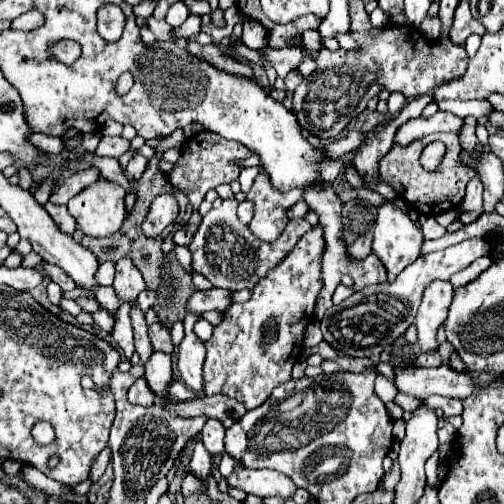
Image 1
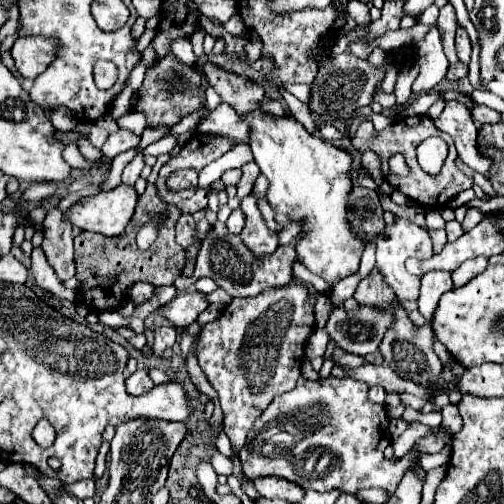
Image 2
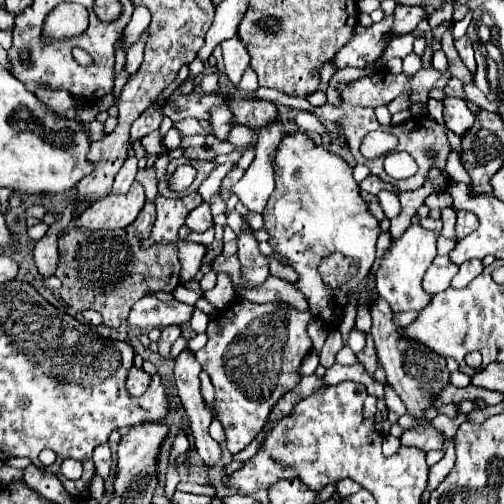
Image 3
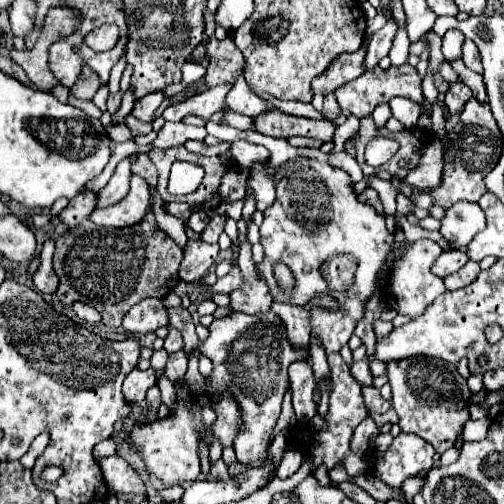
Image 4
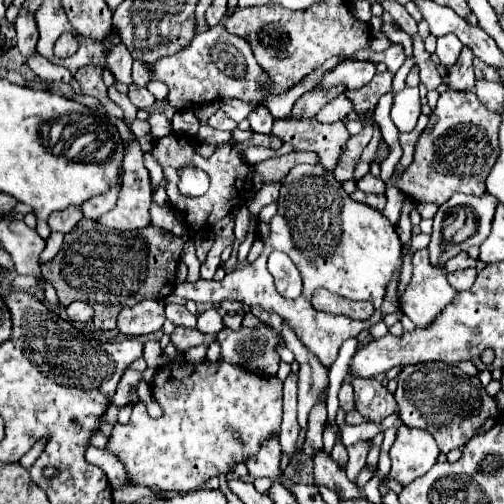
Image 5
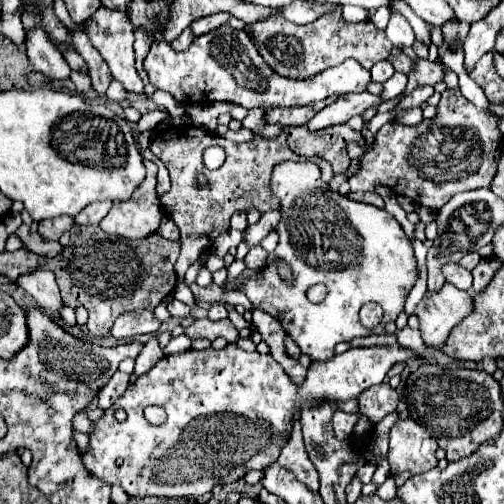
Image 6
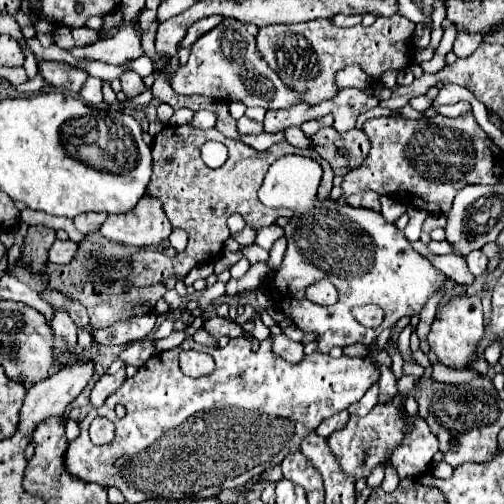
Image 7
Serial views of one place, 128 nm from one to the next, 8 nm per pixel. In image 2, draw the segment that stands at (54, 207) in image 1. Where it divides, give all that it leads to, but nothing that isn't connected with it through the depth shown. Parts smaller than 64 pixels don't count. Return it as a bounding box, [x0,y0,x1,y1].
[42,208,76,282]

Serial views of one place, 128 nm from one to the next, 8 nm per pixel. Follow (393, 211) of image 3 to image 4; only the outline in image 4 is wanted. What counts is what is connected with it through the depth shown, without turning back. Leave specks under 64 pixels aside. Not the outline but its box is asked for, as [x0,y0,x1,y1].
[396,217,453,251]

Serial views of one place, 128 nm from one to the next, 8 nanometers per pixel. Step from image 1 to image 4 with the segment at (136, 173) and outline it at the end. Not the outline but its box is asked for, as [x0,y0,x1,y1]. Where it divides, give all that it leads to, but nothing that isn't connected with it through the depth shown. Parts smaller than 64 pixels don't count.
[98,158,132,208]

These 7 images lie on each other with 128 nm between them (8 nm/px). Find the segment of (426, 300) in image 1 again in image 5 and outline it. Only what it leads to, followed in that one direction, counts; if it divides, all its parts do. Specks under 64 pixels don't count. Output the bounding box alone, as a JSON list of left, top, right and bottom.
[444,252,476,272]

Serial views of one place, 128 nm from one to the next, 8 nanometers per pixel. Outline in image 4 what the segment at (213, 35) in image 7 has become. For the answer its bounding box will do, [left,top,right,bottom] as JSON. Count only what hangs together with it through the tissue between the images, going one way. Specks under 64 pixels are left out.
[204,18,398,88]

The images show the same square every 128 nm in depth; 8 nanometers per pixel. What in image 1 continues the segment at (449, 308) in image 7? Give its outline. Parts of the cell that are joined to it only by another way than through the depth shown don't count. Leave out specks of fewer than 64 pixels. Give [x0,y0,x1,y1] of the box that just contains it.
[372,202,422,282]

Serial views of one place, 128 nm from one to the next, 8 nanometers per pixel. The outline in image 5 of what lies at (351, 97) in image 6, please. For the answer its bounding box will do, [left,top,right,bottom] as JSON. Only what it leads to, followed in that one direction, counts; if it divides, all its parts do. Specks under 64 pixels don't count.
[316,94,352,122]

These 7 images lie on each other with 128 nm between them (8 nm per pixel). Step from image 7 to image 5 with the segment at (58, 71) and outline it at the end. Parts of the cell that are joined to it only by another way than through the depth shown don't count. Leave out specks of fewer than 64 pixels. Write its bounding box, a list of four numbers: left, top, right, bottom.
[16,10,38,56]

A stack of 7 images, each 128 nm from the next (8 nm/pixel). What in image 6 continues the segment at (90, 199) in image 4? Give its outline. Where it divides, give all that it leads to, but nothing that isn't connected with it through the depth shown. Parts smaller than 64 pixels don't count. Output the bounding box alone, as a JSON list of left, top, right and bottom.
[38,216,74,240]

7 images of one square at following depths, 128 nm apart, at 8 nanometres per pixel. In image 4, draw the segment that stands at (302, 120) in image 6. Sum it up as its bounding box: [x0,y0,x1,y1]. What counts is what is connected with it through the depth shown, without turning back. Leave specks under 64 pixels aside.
[312,44,366,94]

